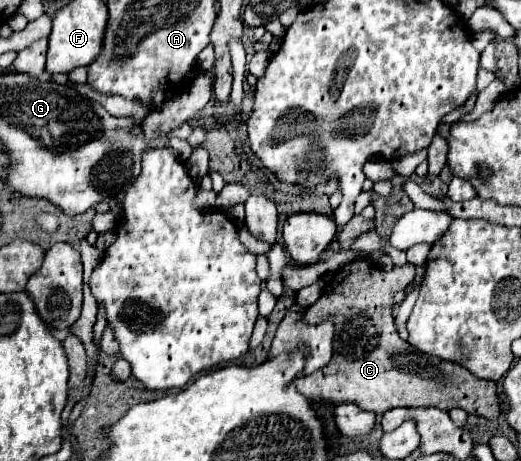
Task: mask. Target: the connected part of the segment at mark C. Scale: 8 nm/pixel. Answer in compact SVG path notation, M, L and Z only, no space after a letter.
M405 264L401 268L393 268L391 270L391 278L387 272L379 272L373 266L343 266L337 274L335 280L325 288L323 296L307 308L305 320L317 322L317 320L327 320L329 316L335 318L335 342L333 342L333 358L331 362L321 368L317 374L309 374L309 376L301 376L293 382L293 386L307 396L309 400L329 400L333 404L341 404L341 402L353 402L359 404L363 410L373 412L373 414L383 414L391 408L397 406L419 406L419 408L441 408L445 412L449 412L451 408L461 408L467 414L475 414L475 416L483 416L489 420L495 420L501 412L501 404L499 404L499 396L497 396L497 386L495 382L487 382L487 380L479 380L475 378L469 370L465 370L459 364L453 362L445 362L433 356L427 356L419 350L415 350L413 346L407 346L405 340L399 338L397 330L395 330L395 322L393 322L393 294L401 288L407 288L415 278L415 266L413 264Z

